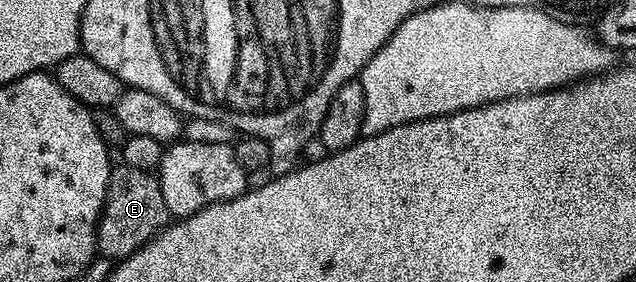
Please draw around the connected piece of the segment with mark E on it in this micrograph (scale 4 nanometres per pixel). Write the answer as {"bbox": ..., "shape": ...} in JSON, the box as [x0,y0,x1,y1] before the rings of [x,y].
{"bbox":[96,164,170,263],"shape":[[[117,164],[110,175],[104,209],[100,212],[100,221],[96,225],[96,248],[99,256],[108,258],[112,263],[121,262],[134,255],[134,251],[141,249],[169,221],[170,214],[166,199],[162,199],[159,176],[147,169]]]}

